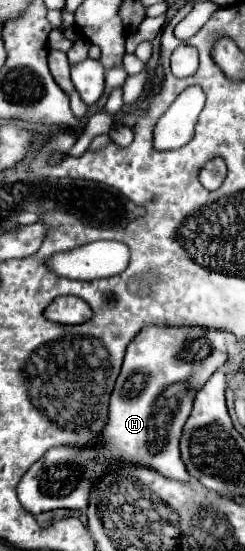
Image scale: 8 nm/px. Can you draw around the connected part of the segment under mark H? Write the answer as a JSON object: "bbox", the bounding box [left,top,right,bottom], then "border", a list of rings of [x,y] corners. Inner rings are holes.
{"bbox":[18,326,228,516],"border":[[[146,326],[126,350],[122,372],[108,404],[108,420],[92,448],[78,446],[56,446],[22,476],[18,484],[18,498],[28,512],[34,516],[46,510],[70,508],[86,510],[90,492],[104,474],[116,466],[144,466],[158,474],[192,482],[182,458],[180,458],[180,436],[190,416],[196,392],[208,382],[208,378],[228,362],[226,334],[222,330],[200,330],[200,328],[170,328],[170,326]],[[184,382],[184,384],[182,384]],[[174,384],[182,386],[182,394],[176,400],[178,408],[170,408],[170,418],[156,418],[158,398]]]}

